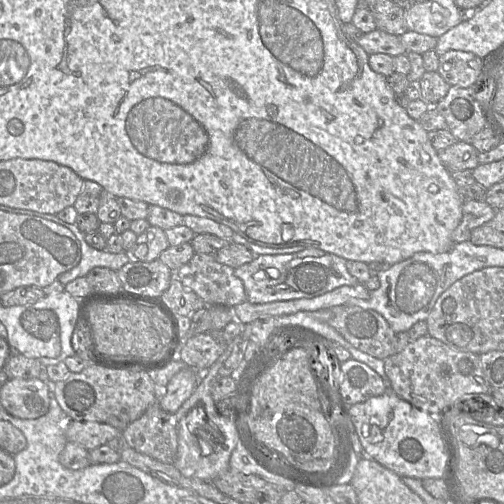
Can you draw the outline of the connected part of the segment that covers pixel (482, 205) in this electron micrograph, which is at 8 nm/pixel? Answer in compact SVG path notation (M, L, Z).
M464 199L462 212L462 219L452 235L454 243L470 240L472 231L490 221L496 210L486 201Z

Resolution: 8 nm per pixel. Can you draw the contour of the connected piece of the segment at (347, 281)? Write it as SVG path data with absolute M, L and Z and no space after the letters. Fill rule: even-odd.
M305 248L292 254L260 255L234 269L243 282L246 300L251 304L265 304L301 298L314 298L343 285L357 285L346 266L347 260L318 248Z

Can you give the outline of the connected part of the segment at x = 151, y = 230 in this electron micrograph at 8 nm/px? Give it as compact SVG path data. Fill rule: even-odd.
M150 226L137 236L135 244L126 252L130 262L151 262L169 247L165 231L159 227Z

